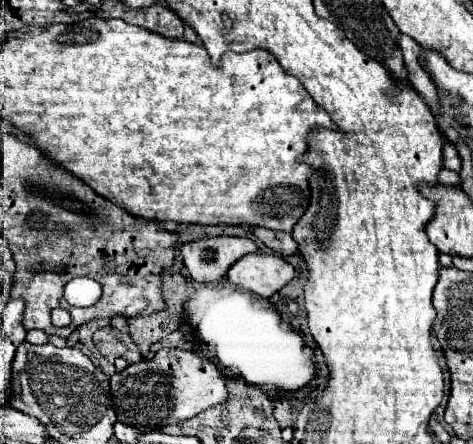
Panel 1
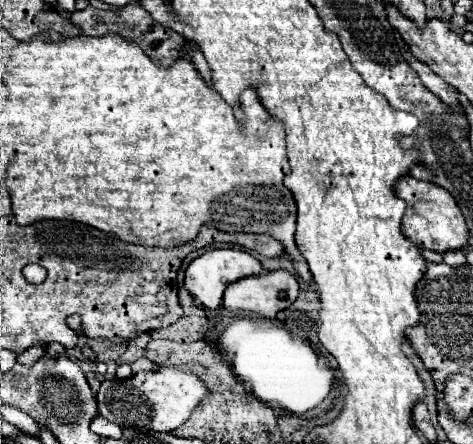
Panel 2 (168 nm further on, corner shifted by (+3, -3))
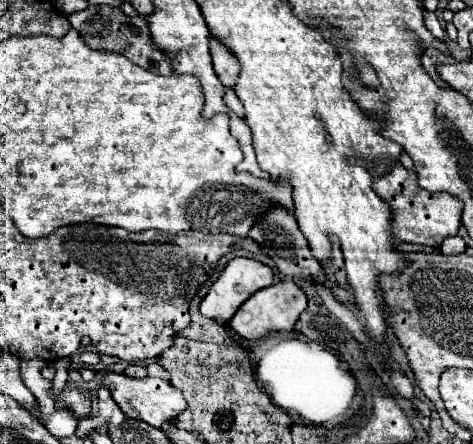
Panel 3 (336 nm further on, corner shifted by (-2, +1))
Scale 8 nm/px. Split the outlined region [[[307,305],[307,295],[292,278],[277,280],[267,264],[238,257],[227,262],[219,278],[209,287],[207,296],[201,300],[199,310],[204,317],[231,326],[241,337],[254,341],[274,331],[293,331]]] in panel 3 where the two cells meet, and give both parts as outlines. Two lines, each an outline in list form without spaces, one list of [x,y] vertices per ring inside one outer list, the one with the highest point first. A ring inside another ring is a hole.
[[[233,258],[227,262],[219,274],[219,278],[209,287],[207,296],[201,300],[201,304],[199,304],[201,315],[211,320],[217,320],[223,325],[228,325],[229,320],[232,320],[232,316],[240,309],[241,304],[248,300],[249,296],[260,291],[261,288],[272,286],[276,280],[273,270],[267,264],[251,258]]]
[[[280,278],[272,286],[261,288],[260,291],[249,296],[232,316],[232,320],[229,320],[228,326],[249,341],[264,338],[274,331],[293,331],[293,326],[307,305],[308,299],[304,290],[292,278],[285,280]]]

